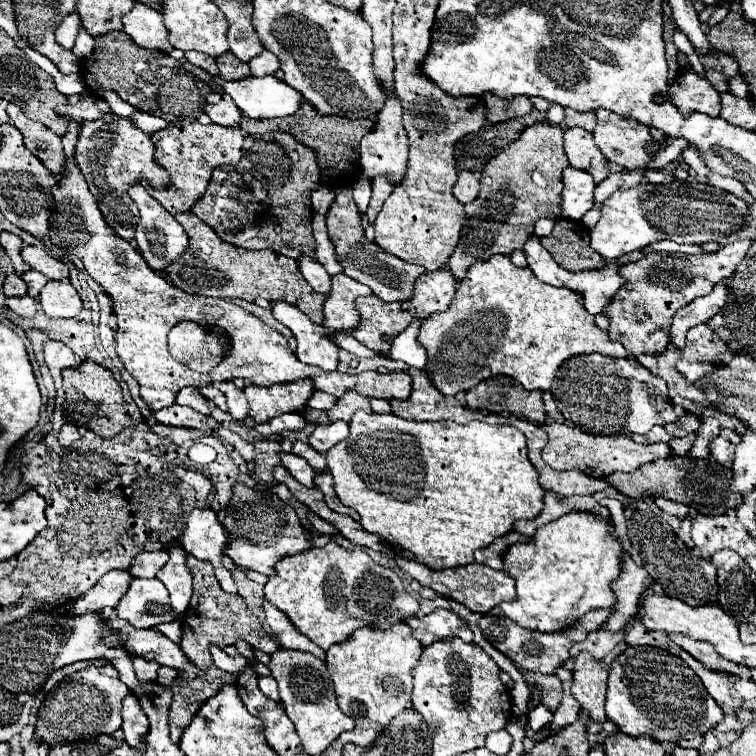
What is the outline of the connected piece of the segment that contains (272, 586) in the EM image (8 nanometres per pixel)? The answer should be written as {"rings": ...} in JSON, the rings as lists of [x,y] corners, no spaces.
{"rings":[[[333,540],[327,542],[323,548],[313,548],[283,558],[275,566],[275,570],[277,574],[271,576],[265,584],[265,598],[273,606],[283,610],[289,616],[289,620],[297,626],[297,630],[301,630],[307,638],[311,638],[321,650],[345,642],[345,638],[349,638],[349,634],[353,634],[361,626],[375,624],[379,628],[389,628],[393,622],[407,620],[419,610],[419,602],[405,592],[401,578],[393,570],[375,564],[361,548],[341,548]]]}

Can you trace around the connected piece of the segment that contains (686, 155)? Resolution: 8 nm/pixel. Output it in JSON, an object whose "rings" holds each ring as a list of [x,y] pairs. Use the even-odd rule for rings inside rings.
{"rings":[[[687,146],[687,148],[683,148],[681,158],[683,158],[683,162],[689,164],[699,176],[709,176],[711,170],[705,166],[705,162],[703,162],[703,158],[701,158],[701,152],[699,152],[695,146]]]}

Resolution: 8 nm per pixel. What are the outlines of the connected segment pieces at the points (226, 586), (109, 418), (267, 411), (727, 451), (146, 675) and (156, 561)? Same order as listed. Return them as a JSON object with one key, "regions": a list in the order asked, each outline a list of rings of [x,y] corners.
{"regions":[[[[195,508],[189,514],[185,530],[183,530],[183,538],[181,538],[183,548],[189,554],[193,554],[195,558],[211,562],[213,570],[215,570],[215,578],[219,580],[221,588],[225,592],[235,594],[237,586],[233,584],[231,572],[227,568],[223,568],[223,564],[221,564],[221,560],[223,560],[223,544],[227,544],[227,542],[229,542],[227,532],[219,524],[213,510]]],[[[85,360],[81,366],[75,368],[65,368],[63,388],[65,388],[63,416],[69,424],[87,428],[103,438],[113,438],[123,428],[131,426],[131,418],[125,410],[125,400],[121,396],[119,382],[113,378],[113,374],[107,368],[95,364],[93,360]]],[[[297,380],[297,382],[289,382],[289,384],[277,384],[271,388],[259,388],[259,386],[251,384],[243,392],[251,406],[249,416],[257,424],[261,424],[261,422],[271,420],[273,416],[279,416],[285,412],[297,412],[297,410],[305,408],[309,396],[315,390],[309,380]]],[[[721,430],[721,434],[709,444],[711,456],[723,466],[731,466],[733,464],[733,452],[735,452],[739,438],[741,436],[735,430]]],[[[133,658],[133,664],[135,664],[135,674],[141,682],[156,681],[157,670],[160,666],[155,661],[141,660],[141,658]]],[[[157,550],[157,552],[143,552],[139,554],[129,570],[135,578],[155,578],[155,574],[165,566],[169,560],[169,550]]]]}

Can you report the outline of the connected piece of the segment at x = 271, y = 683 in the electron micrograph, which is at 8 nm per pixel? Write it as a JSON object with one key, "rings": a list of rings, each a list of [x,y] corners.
{"rings":[[[261,676],[261,678],[259,678],[259,690],[261,690],[267,698],[271,698],[271,700],[279,702],[277,682],[275,682],[275,678],[273,678],[273,676]]]}

